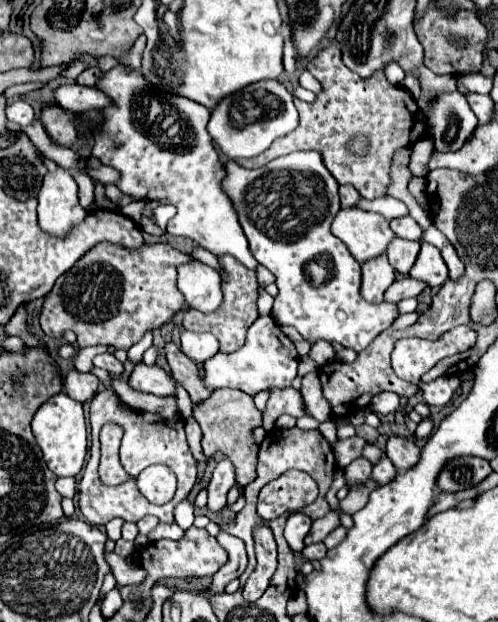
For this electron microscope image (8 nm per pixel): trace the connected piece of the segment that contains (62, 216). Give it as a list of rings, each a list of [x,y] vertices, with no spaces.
[[[65,169],[49,171],[43,177],[37,199],[39,225],[43,225],[43,231],[55,237],[63,237],[75,223],[81,223],[87,215],[77,199],[77,183]]]

